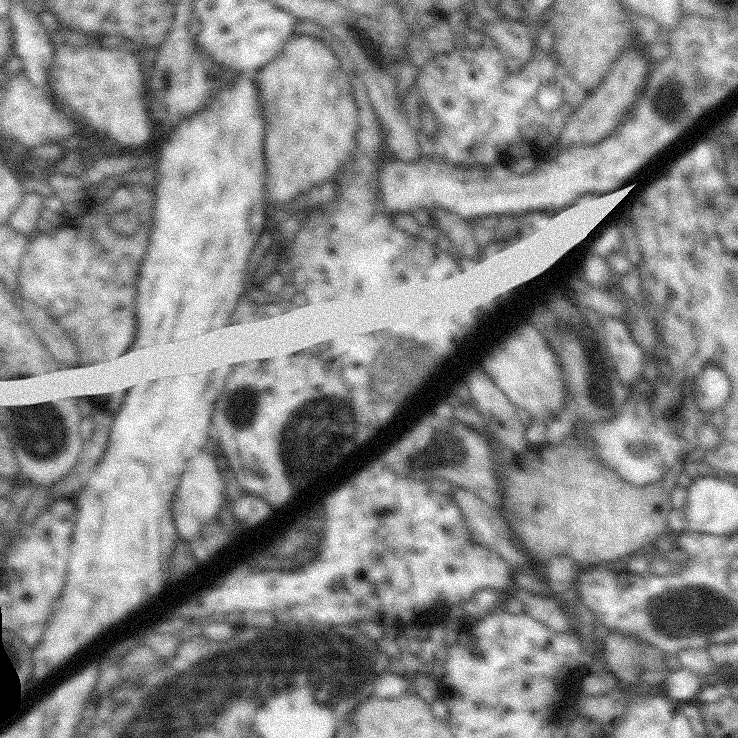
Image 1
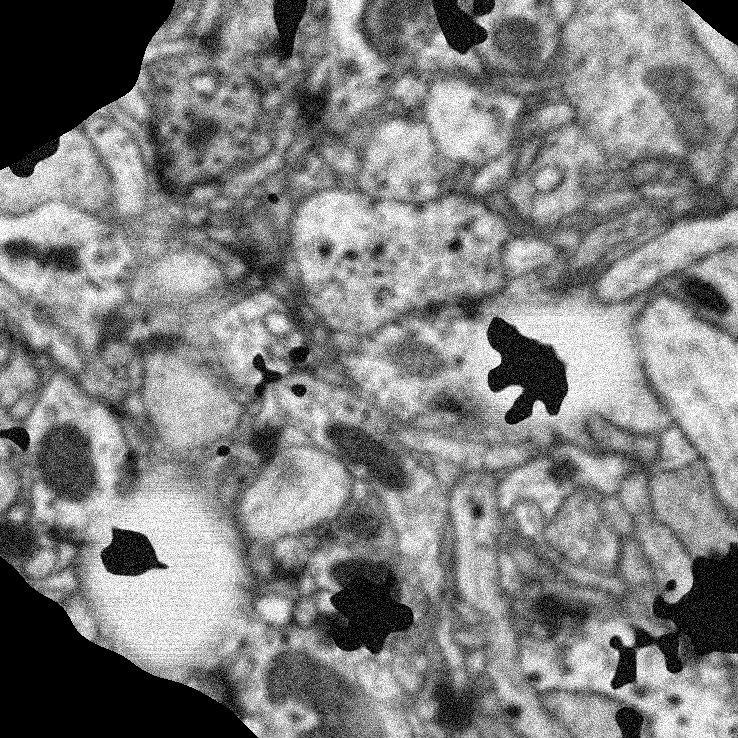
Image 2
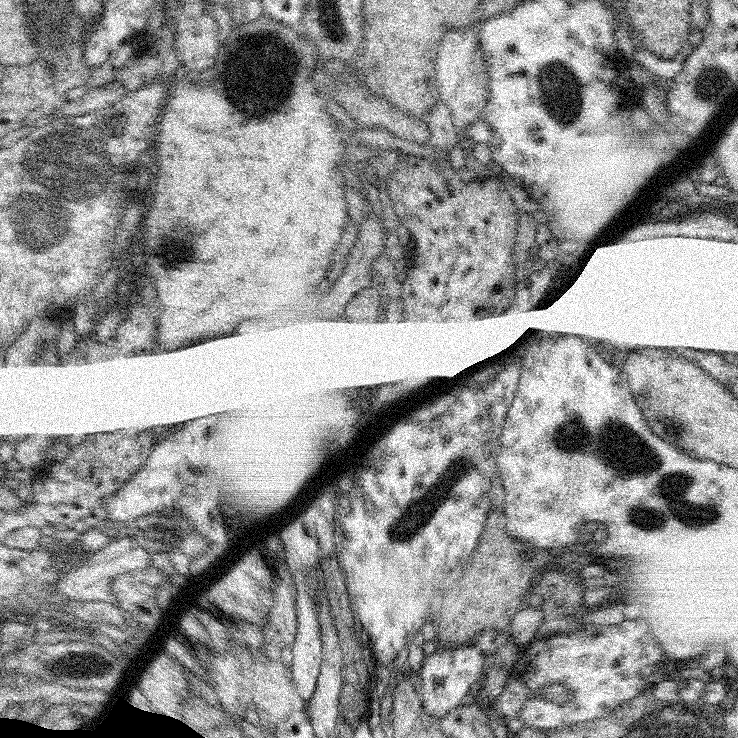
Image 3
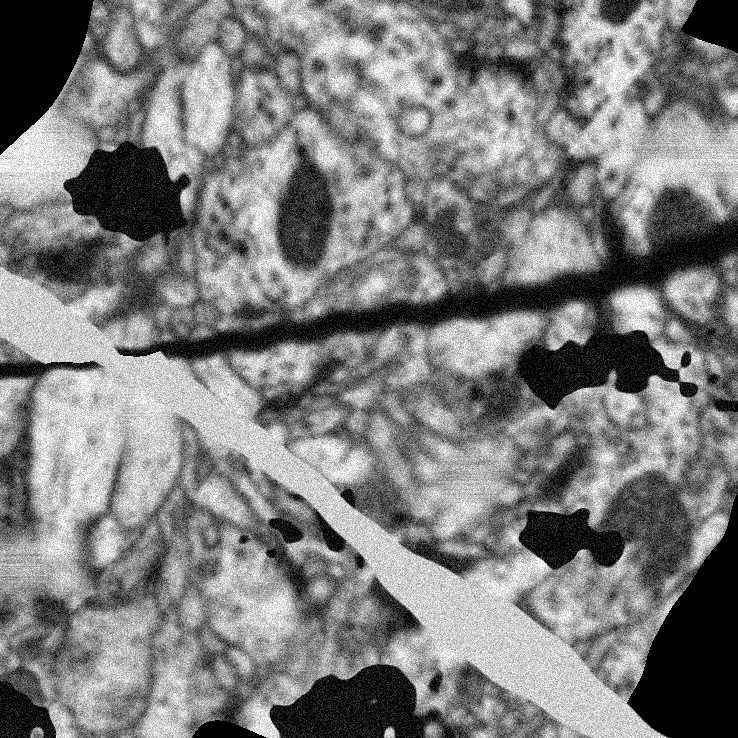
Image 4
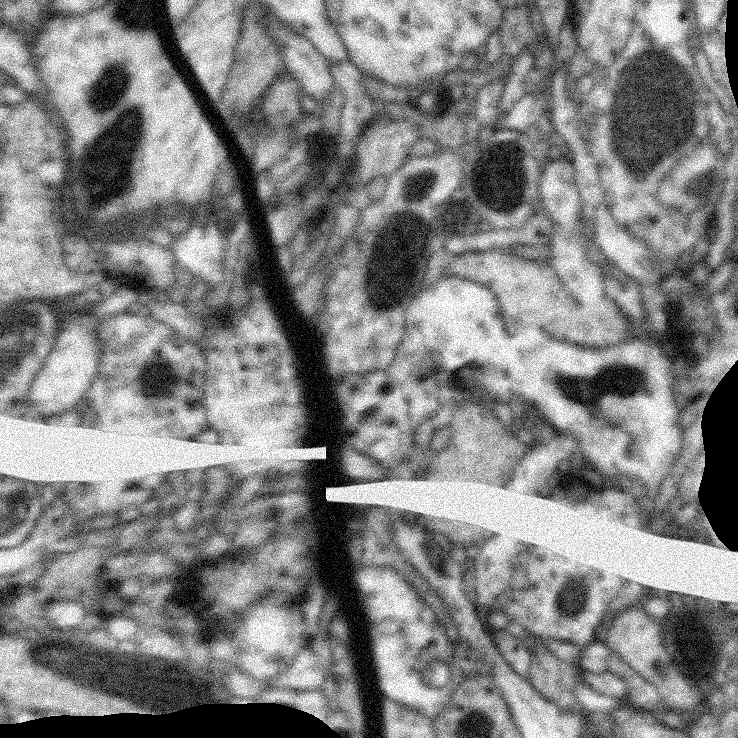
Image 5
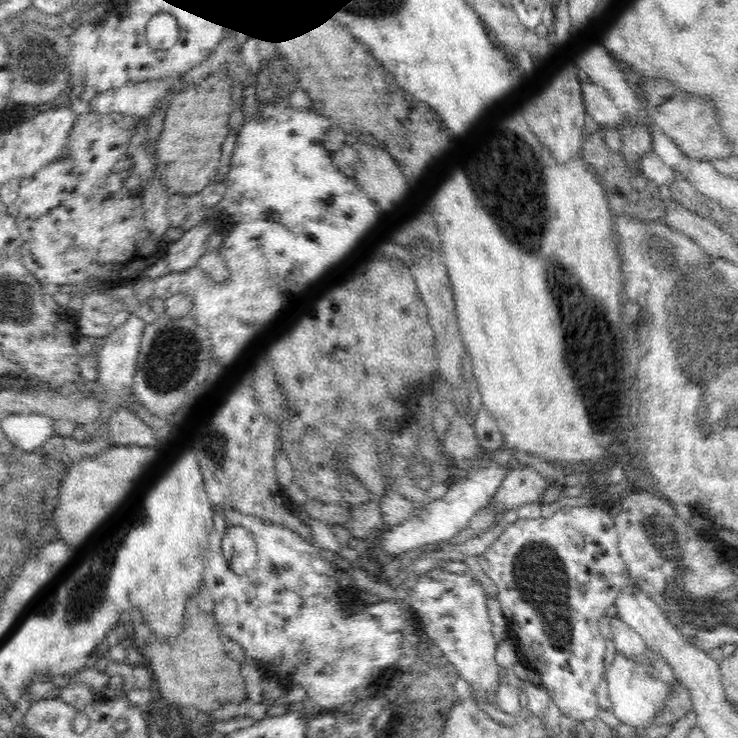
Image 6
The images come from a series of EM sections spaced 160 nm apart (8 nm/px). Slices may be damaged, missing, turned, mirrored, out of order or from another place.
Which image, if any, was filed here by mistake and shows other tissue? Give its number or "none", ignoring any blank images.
none

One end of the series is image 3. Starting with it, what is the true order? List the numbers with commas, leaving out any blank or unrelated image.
3, 6, 5, 2, 4, 1

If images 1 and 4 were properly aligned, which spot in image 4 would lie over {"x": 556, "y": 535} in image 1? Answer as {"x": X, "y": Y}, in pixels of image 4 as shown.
{"x": 550, "y": 261}

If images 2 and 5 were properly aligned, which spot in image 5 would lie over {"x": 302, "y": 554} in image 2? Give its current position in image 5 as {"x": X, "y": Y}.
{"x": 528, "y": 256}

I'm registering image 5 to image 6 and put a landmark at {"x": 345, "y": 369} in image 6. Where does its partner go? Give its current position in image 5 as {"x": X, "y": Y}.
{"x": 295, "y": 197}

